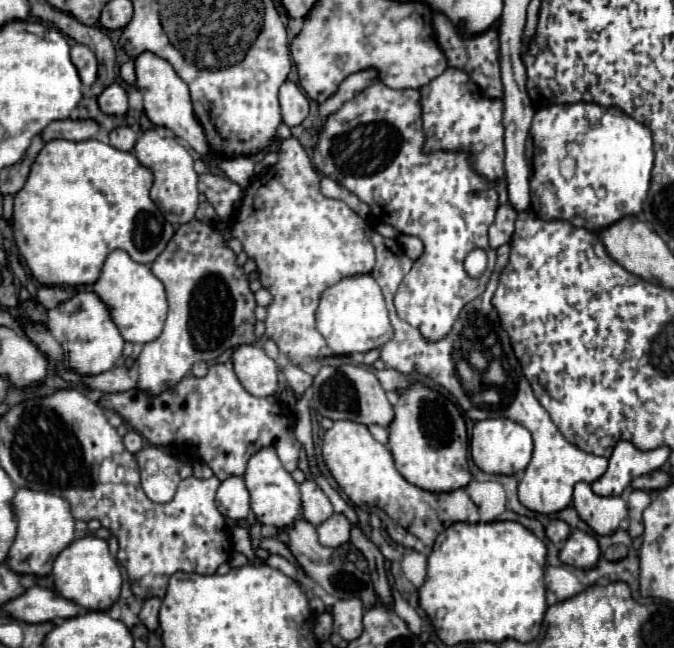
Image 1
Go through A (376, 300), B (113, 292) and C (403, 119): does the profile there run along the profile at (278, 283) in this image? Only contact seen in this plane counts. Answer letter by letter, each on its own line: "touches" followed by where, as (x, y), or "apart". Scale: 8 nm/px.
A: touches (325, 289)
B: apart
C: touches (315, 167)

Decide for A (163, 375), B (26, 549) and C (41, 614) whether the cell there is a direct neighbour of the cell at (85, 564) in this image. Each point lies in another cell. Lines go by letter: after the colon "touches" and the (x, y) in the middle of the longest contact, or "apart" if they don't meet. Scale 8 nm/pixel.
A: apart
B: touches (58, 554)
C: touches (67, 599)

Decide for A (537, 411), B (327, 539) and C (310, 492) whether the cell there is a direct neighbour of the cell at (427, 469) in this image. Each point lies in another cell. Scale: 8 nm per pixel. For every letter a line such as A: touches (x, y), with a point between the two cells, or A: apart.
A: touches (457, 405)
B: apart
C: apart

